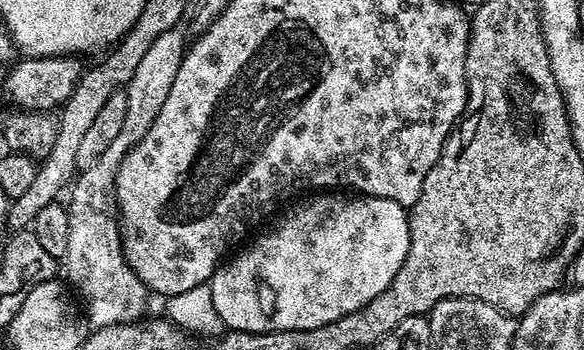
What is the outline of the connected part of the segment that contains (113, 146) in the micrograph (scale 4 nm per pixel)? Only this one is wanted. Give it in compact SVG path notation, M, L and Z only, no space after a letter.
M179 26L172 27L150 45L126 86L128 109L126 121L122 121L122 130L95 160L96 167L89 171L81 170L75 176L71 188L72 201L68 203L70 245L66 256L68 279L84 298L84 303L88 306L88 319L96 329L119 323L135 324L140 319L139 315L148 307L148 287L134 273L124 255L122 224L116 206L116 170L122 165L132 146L146 137L162 105L166 105L166 97L170 97L174 77L184 62L186 50L184 35L180 30Z

